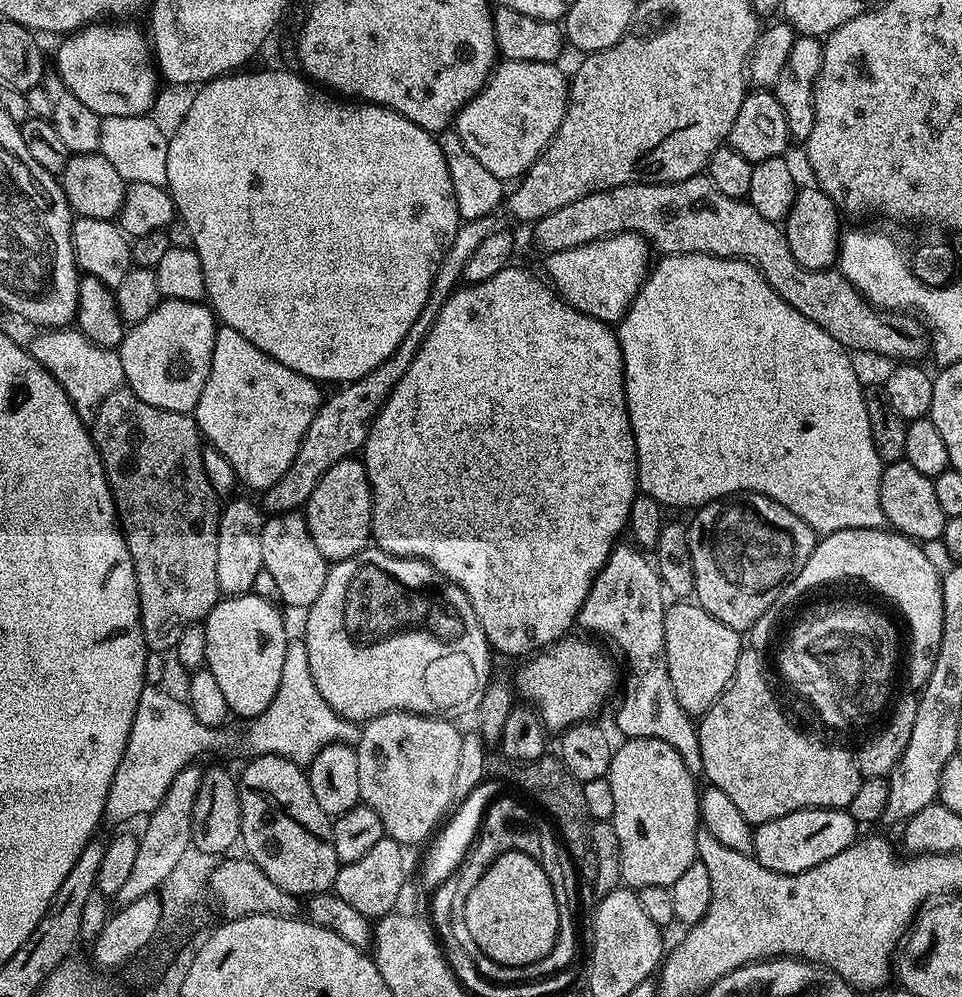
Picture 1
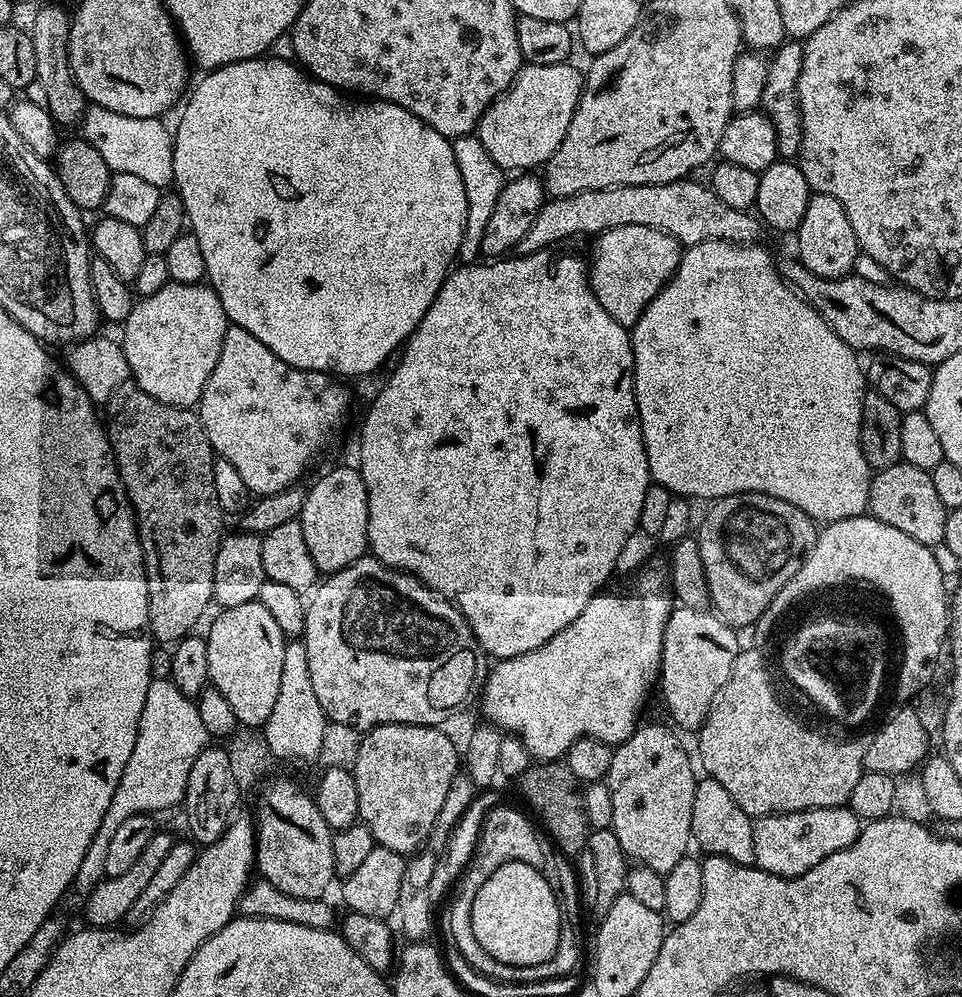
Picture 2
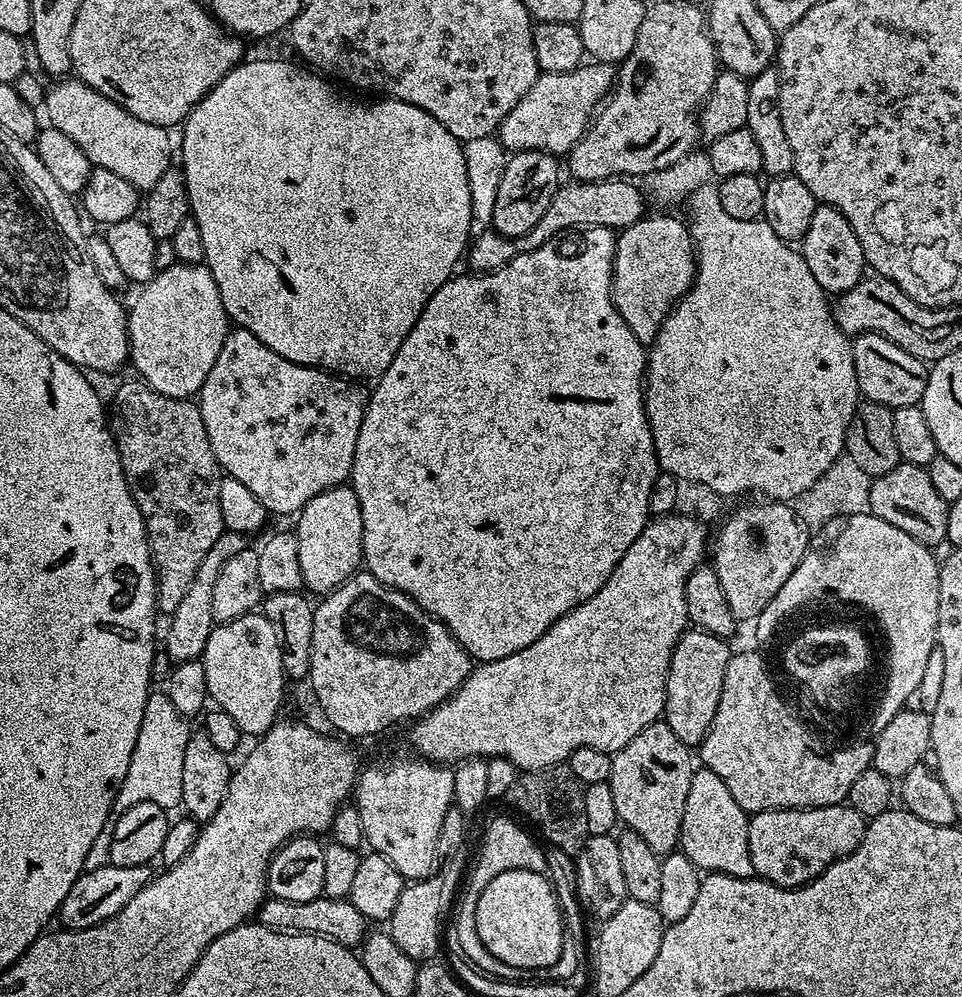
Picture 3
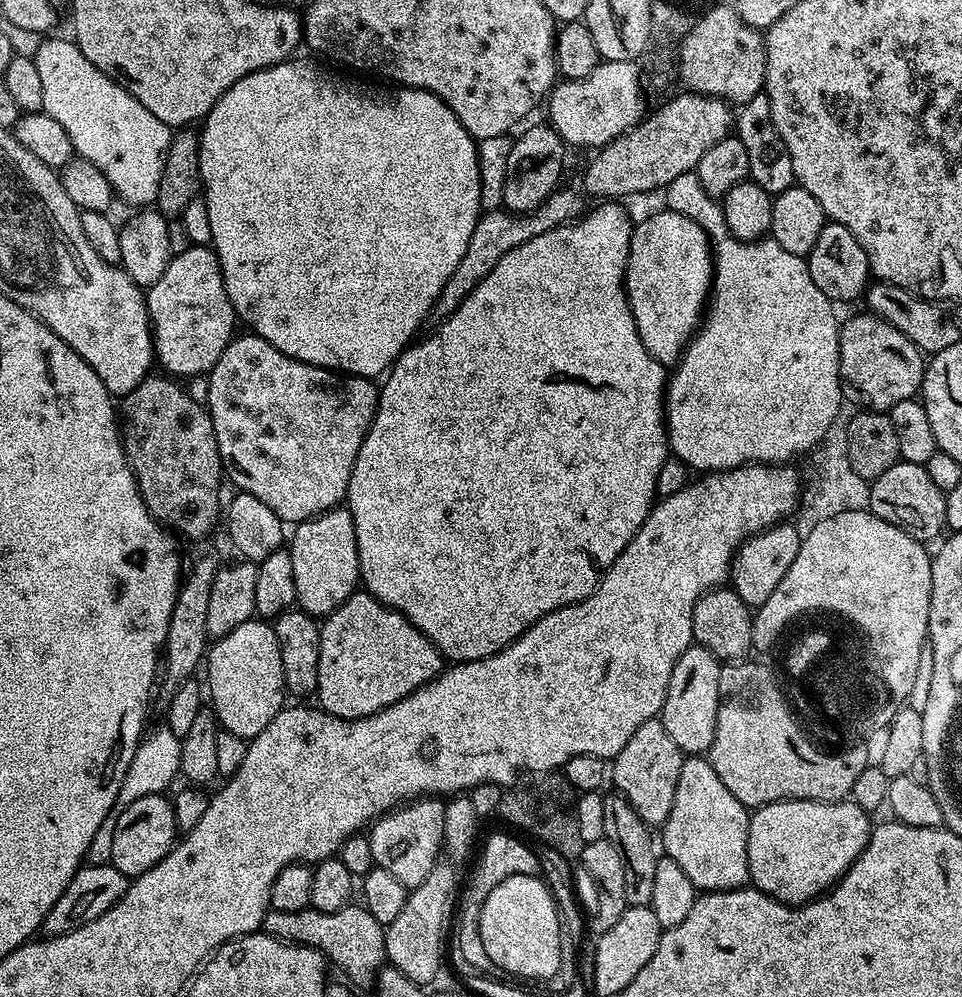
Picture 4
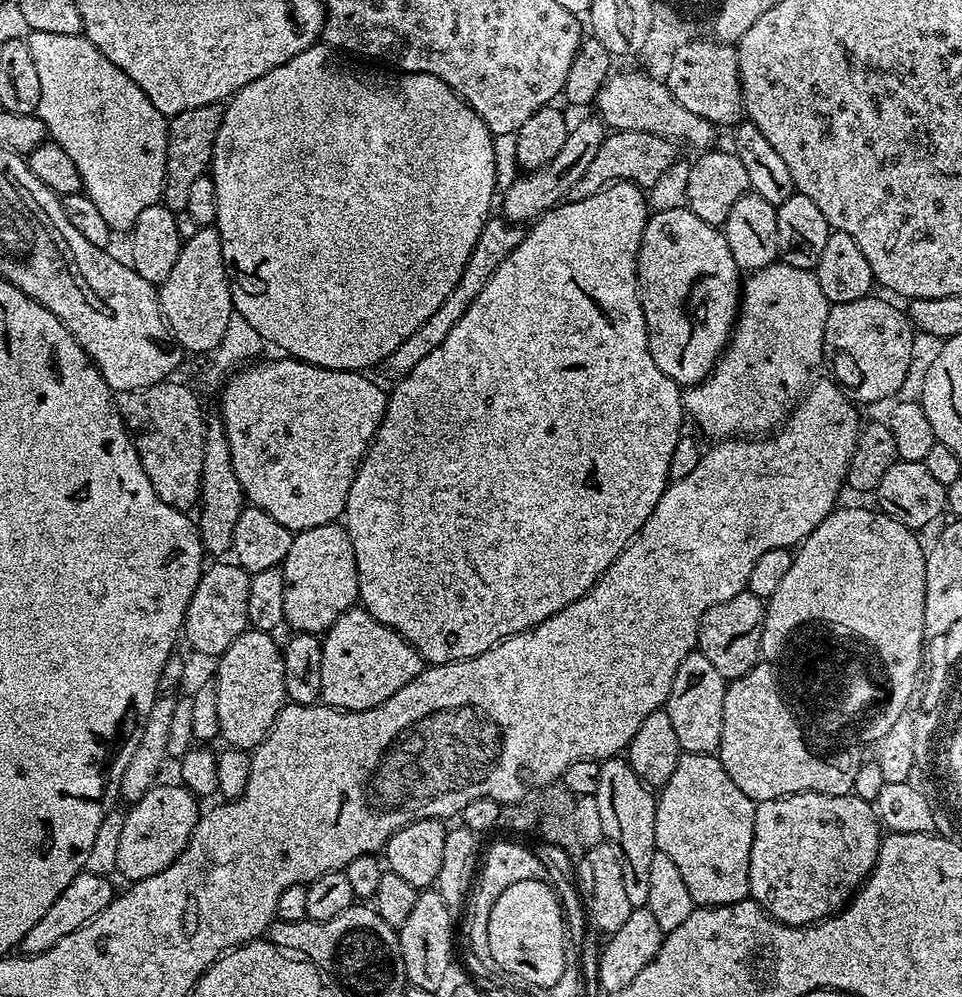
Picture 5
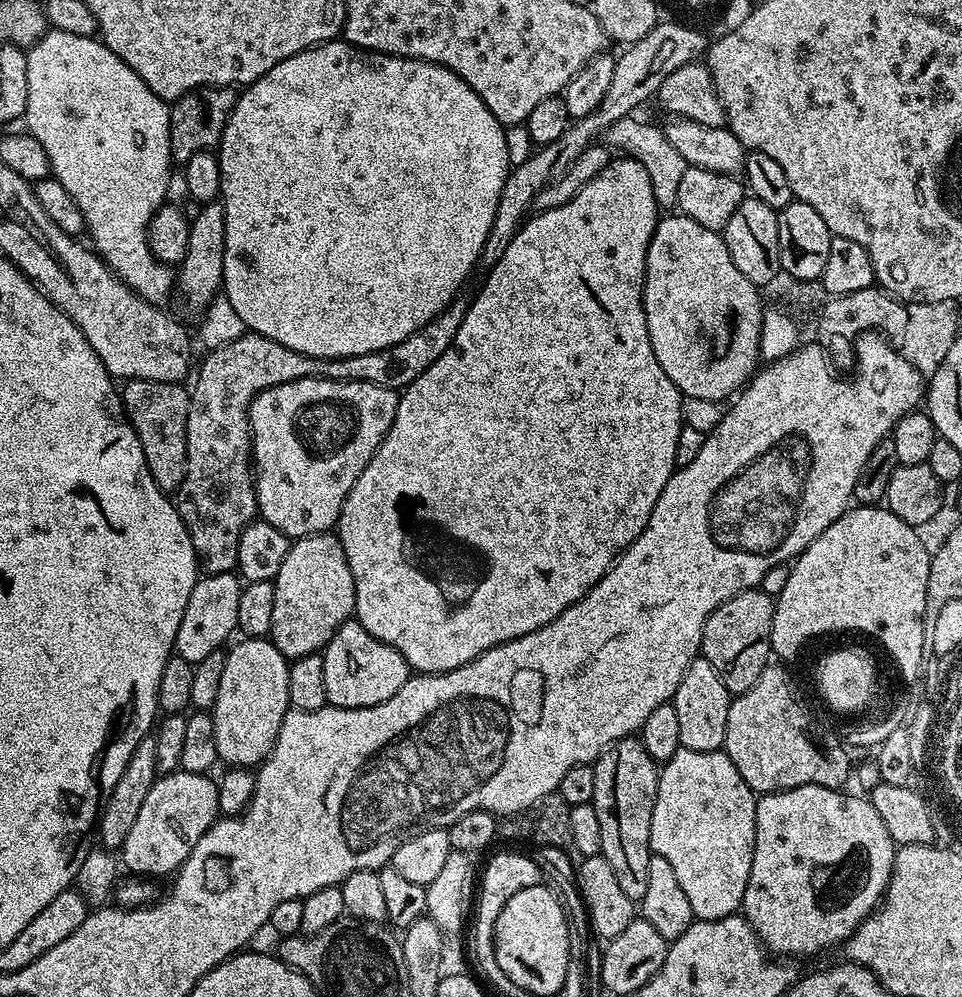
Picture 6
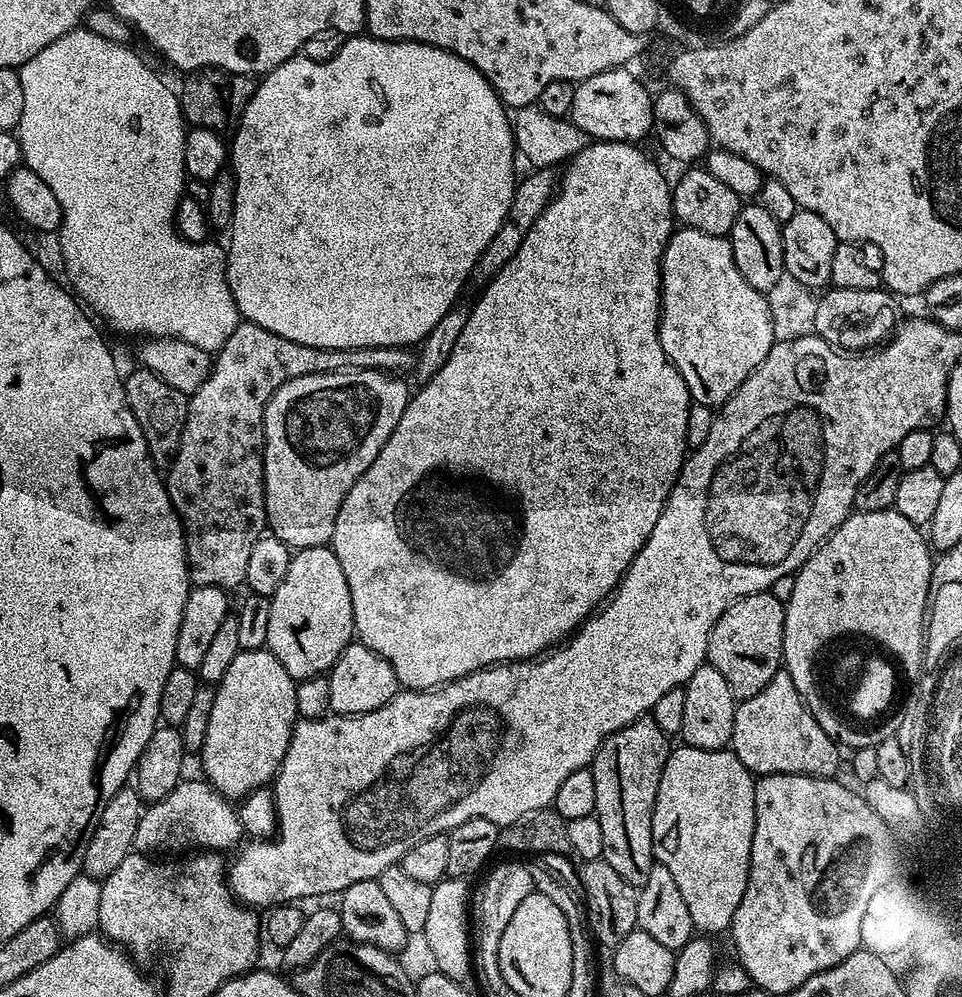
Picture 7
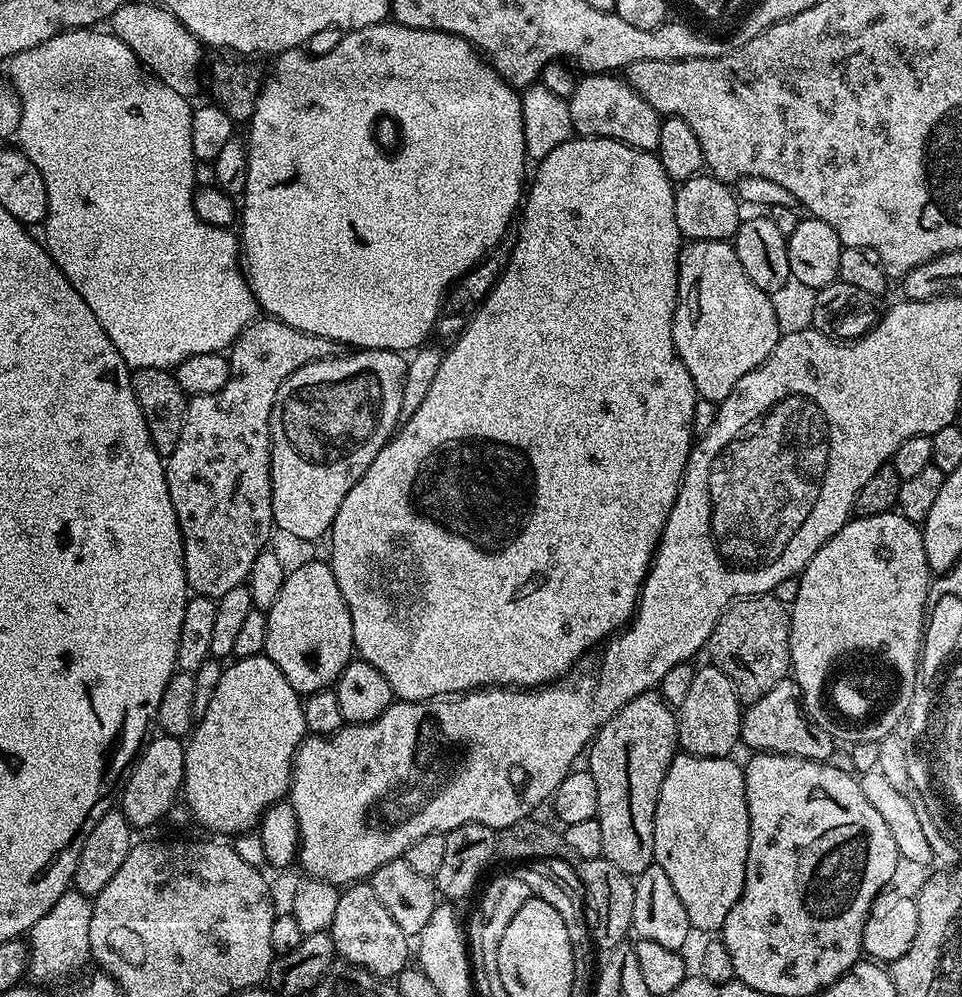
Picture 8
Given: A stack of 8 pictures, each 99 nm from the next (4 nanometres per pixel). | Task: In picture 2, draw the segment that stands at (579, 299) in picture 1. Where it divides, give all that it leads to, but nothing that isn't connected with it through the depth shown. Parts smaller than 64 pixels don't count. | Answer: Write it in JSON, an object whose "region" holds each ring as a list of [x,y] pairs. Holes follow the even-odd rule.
{"region":[[[614,226],[610,230],[599,233],[595,237],[596,249],[590,256],[590,267],[588,268],[588,285],[592,293],[598,298],[602,310],[614,318],[623,328],[632,329],[638,322],[638,318],[648,303],[661,292],[670,277],[676,272],[680,265],[682,245],[670,234],[654,230],[650,226]]]}

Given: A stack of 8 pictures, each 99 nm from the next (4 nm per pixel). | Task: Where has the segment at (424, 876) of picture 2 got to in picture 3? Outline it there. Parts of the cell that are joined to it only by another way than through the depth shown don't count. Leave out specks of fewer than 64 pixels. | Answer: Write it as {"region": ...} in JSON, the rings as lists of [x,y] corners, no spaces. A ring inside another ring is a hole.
{"region":[[[453,806],[450,810],[446,810],[446,819],[442,821],[440,858],[436,869],[434,869],[425,880],[411,881],[411,883],[402,890],[402,898],[398,898],[398,906],[395,908],[390,921],[390,934],[394,938],[394,942],[398,942],[398,946],[402,946],[403,952],[405,952],[411,960],[428,962],[435,957],[432,955],[434,955],[439,948],[441,951],[442,940],[440,944],[440,935],[442,935],[443,932],[445,935],[446,921],[453,911],[454,901],[457,899],[458,889],[461,887],[462,877],[466,872],[466,860],[464,864],[464,839],[468,836],[468,824],[464,820],[467,820],[465,813],[461,812],[459,808]]]}

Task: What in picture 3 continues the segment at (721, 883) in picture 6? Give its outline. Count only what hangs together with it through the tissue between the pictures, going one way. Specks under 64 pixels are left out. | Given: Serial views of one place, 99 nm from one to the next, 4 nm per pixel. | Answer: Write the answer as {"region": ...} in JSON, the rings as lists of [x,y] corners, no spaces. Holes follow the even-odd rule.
{"region":[[[700,766],[690,778],[690,794],[686,794],[686,810],[682,810],[682,830],[679,851],[694,862],[701,873],[721,872],[734,878],[756,876],[754,862],[750,862],[750,842],[748,841],[749,813],[734,802],[730,790],[726,790],[722,778],[710,769]]]}

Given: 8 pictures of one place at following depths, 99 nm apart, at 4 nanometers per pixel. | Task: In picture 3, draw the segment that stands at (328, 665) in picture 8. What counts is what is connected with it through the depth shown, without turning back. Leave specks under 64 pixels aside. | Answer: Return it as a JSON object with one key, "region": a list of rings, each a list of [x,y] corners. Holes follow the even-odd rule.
{"region":[[[347,483],[310,498],[310,502],[306,502],[306,506],[295,517],[294,523],[298,562],[302,565],[304,588],[309,593],[333,592],[339,584],[346,583],[356,575],[364,559],[362,506],[358,506],[358,494],[354,494]]]}

